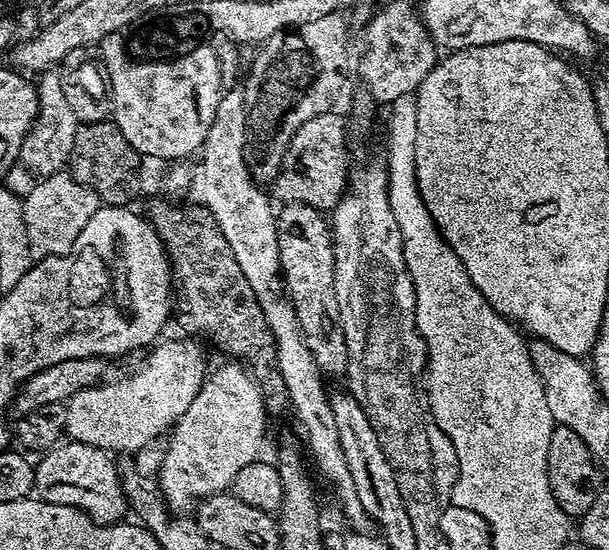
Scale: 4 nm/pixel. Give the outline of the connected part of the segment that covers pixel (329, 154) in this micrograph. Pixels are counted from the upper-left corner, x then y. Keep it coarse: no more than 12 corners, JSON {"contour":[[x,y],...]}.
{"contour":[[341,114],[302,124],[270,183],[281,206],[330,210],[344,189]]}

